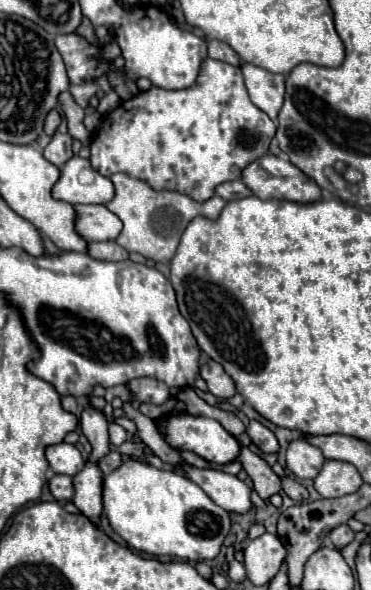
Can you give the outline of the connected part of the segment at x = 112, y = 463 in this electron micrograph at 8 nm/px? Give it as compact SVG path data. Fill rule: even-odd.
M109 452L109 454L101 460L101 470L103 470L103 474L109 474L109 472L117 470L121 464L123 464L121 454L119 454L119 452Z

